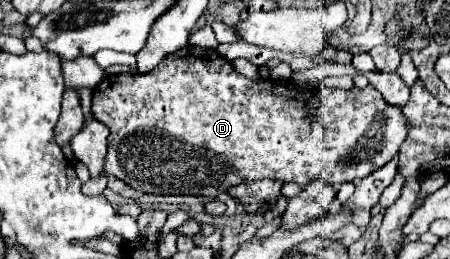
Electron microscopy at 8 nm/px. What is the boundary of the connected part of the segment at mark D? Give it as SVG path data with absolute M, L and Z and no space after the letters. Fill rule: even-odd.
M186 46L178 50L176 54L170 54L168 58L162 60L162 64L148 72L148 74L116 74L116 76L106 76L96 88L92 96L92 112L98 122L108 126L108 154L106 154L106 172L120 178L134 190L146 192L146 194L190 194L190 196L208 196L216 198L222 192L228 192L232 186L238 186L242 182L254 182L262 178L272 178L272 180L282 180L282 182L296 182L298 186L306 186L308 182L322 180L332 186L344 184L344 182L356 182L390 162L398 154L398 146L404 142L408 134L406 118L398 106L390 106L382 100L380 92L374 90L372 86L366 88L352 88L352 90L338 90L338 88L324 88L324 90L306 90L300 86L288 86L294 84L290 78L288 80L272 80L266 78L262 82L254 82L246 78L244 74L236 72L234 66L222 58L216 50L206 50L198 46ZM308 116L316 116L314 122L308 120Z

